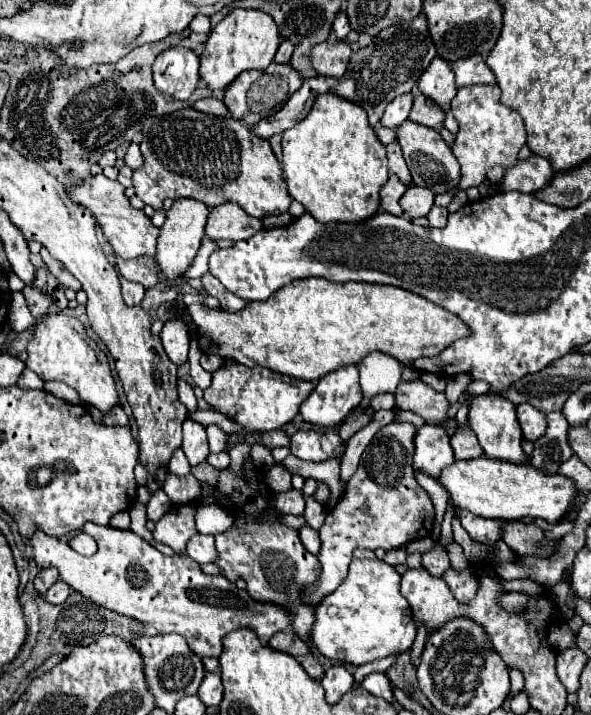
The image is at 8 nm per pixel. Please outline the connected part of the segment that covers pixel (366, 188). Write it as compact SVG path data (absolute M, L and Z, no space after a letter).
M331 92L317 96L309 114L293 128L283 132L283 174L287 190L293 200L301 202L307 212L319 222L359 222L373 216L379 210L379 190L387 182L389 166L385 156L385 146L375 136L371 124L367 122L365 110L349 100L341 100Z

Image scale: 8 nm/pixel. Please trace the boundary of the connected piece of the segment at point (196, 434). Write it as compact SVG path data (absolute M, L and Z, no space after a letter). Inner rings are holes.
M189 418L183 422L183 452L185 452L191 466L205 462L209 456L205 428L199 422L189 420Z

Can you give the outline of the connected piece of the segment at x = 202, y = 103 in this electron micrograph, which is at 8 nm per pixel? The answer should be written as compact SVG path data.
M211 96L211 98L203 98L203 100L197 100L191 104L195 110L199 112L205 112L205 114L213 114L213 116L225 116L227 114L227 108L223 104L223 100L219 96Z

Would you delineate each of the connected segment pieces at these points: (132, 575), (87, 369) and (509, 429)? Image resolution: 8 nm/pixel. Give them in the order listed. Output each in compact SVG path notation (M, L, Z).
M87 524L87 534L93 536L99 546L99 550L91 558L77 554L69 546L69 540L73 538L73 534L53 538L53 536L45 536L45 532L37 530L27 540L27 544L33 548L33 560L35 560L37 568L41 568L41 570L57 568L61 582L69 584L75 592L83 594L91 602L95 602L111 612L117 612L117 614L135 618L143 624L149 624L159 634L171 634L171 632L181 634L187 640L189 650L195 652L197 656L219 658L219 654L223 650L223 636L237 630L237 628L251 628L257 634L257 638L261 640L261 644L267 644L271 640L271 636L275 636L275 632L291 630L291 618L283 608L279 608L275 604L263 604L263 602L253 600L245 590L239 590L225 576L209 576L201 570L199 564L193 564L193 560L189 560L189 558L161 554L159 550L149 546L143 538L133 534L131 530L117 530L111 526Z
M57 314L57 316L49 316L41 320L33 340L27 346L27 352L29 352L27 368L39 374L41 380L65 382L67 386L79 392L83 402L93 404L103 414L119 406L119 394L109 368L109 360L105 352L101 352L97 344L85 334L85 328L77 318Z
M497 394L475 396L469 406L469 428L477 434L479 444L487 458L503 460L503 462L511 462L511 464L529 464L531 462L531 458L521 448L523 432L521 432L519 420L515 416L515 406L509 400L505 400Z

